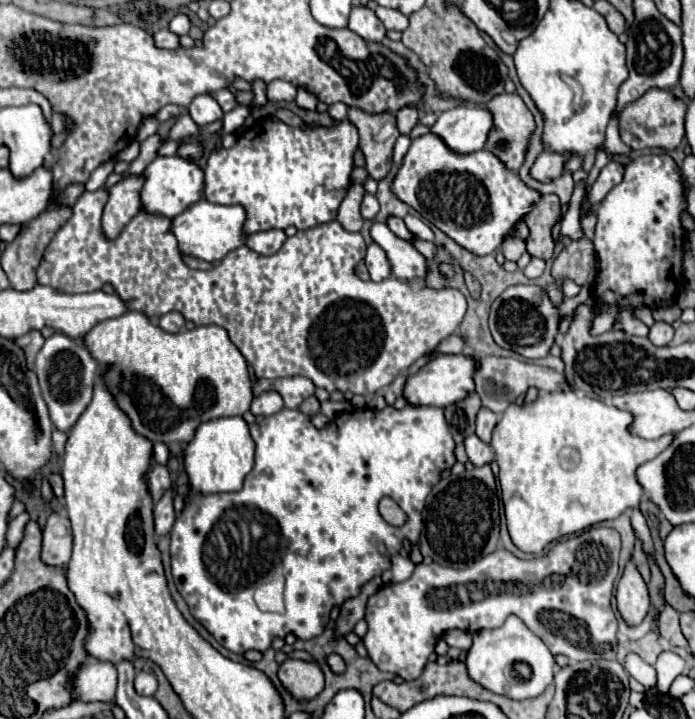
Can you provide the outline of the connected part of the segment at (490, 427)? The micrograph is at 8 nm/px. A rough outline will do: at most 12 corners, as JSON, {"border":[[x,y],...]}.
{"border":[[480,408],[476,436],[490,444],[498,414]]}

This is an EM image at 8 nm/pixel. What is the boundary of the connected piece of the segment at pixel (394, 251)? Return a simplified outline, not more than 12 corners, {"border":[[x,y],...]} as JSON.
{"border":[[372,222],[370,236],[386,252],[392,274],[426,276],[426,258],[410,242]]}

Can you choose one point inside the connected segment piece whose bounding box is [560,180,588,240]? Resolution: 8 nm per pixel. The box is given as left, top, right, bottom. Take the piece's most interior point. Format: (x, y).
(571, 222)

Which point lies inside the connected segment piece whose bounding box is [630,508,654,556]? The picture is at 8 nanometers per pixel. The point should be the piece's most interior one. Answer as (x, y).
(641, 530)

